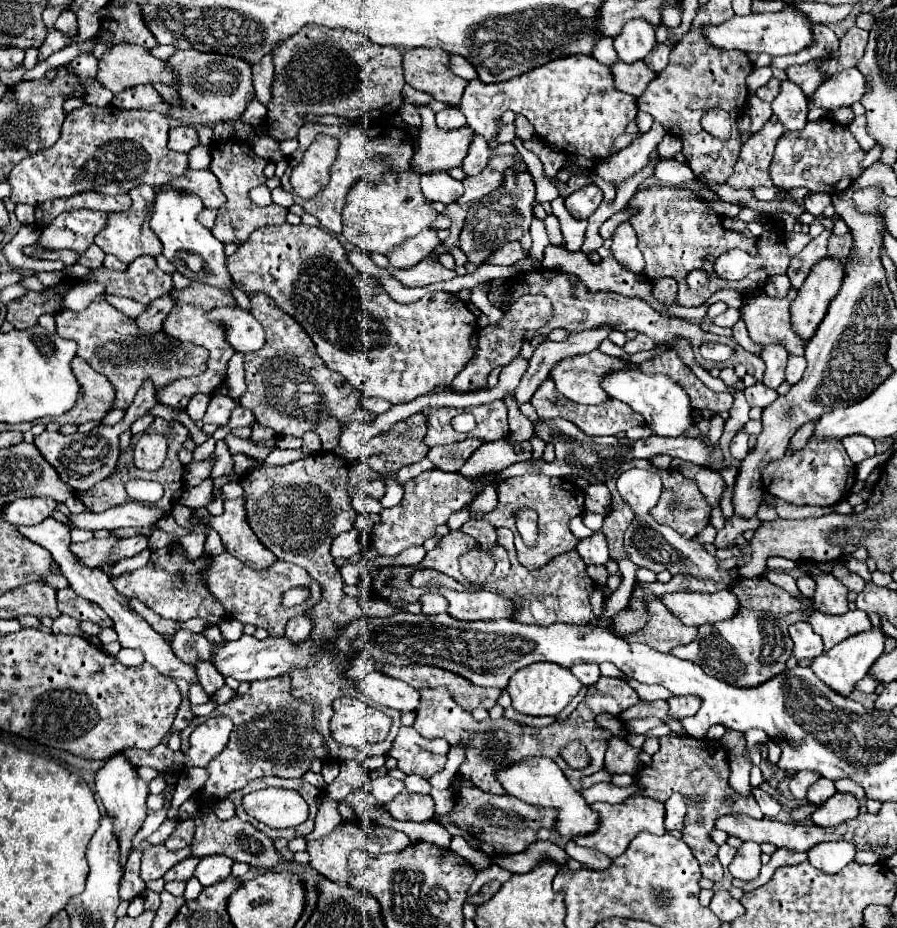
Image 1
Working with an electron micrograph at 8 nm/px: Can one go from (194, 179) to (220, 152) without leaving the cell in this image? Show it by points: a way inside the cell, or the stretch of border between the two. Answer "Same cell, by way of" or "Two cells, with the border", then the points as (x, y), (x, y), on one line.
Two cells, with the border (208, 169), (214, 172), (214, 175), (218, 178), (221, 190), (226, 196), (225, 205), (218, 209)

